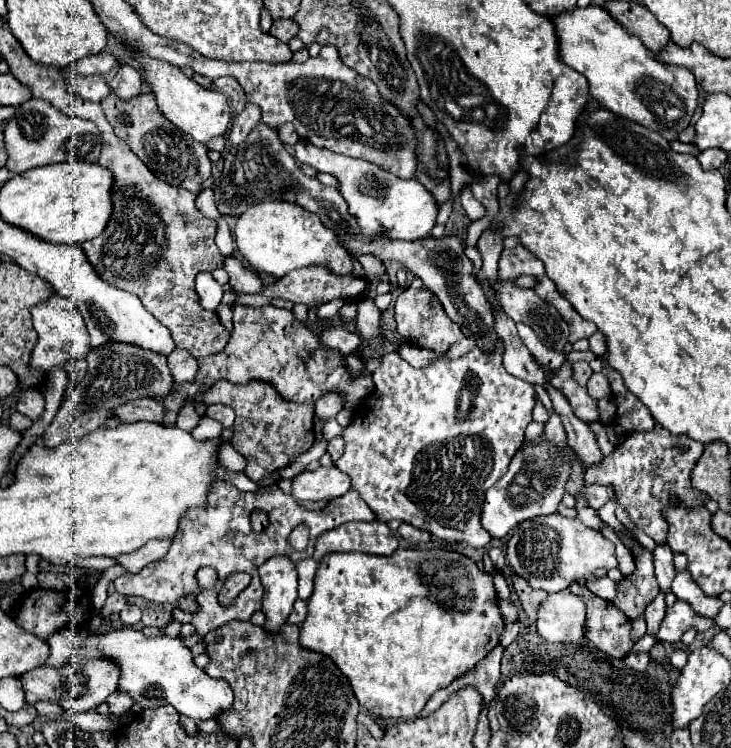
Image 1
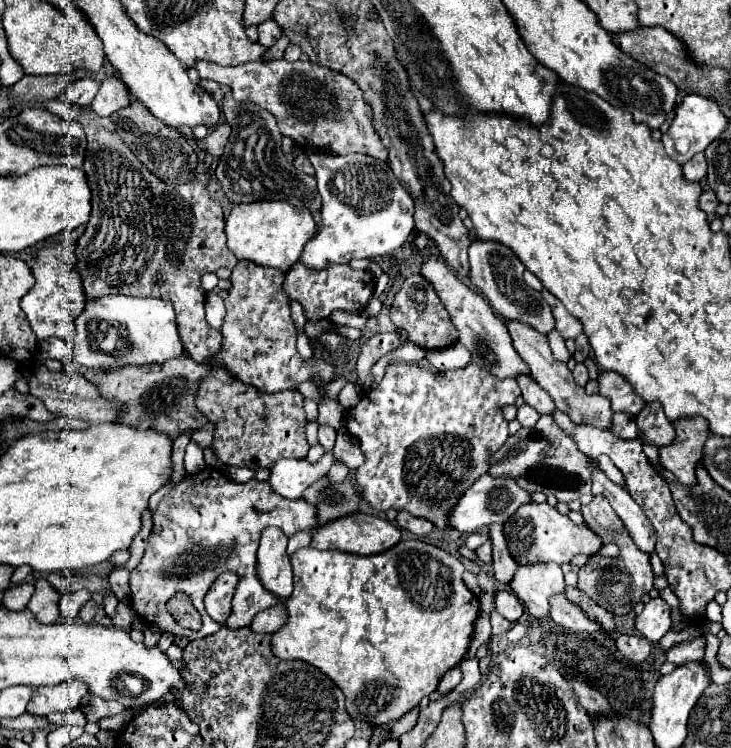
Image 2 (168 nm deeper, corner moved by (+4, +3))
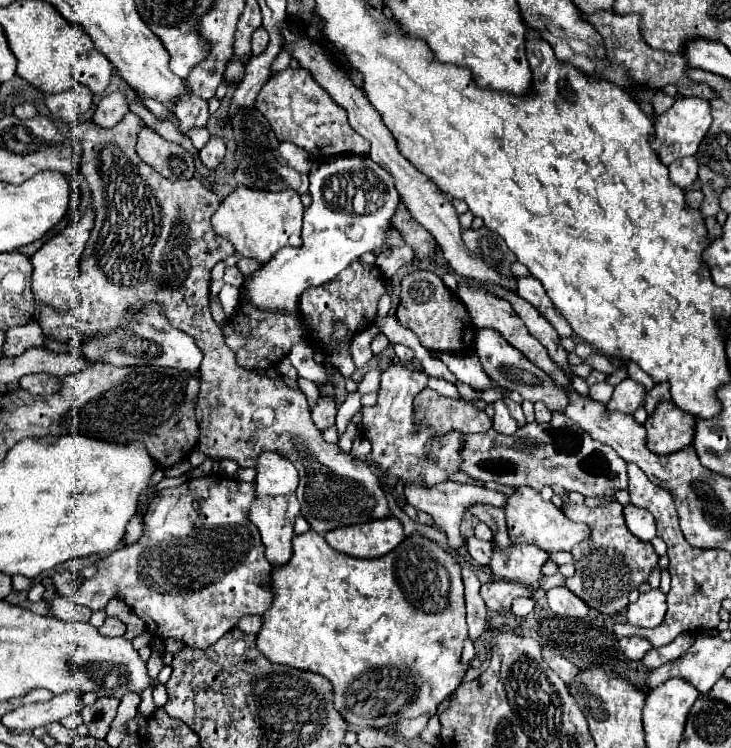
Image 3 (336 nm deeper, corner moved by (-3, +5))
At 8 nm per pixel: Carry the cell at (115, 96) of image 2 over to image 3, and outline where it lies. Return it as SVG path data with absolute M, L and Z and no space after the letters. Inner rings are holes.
M116 90L108 96L104 96L94 112L94 122L98 122L98 126L102 128L112 128L114 124L118 124L122 120L122 116L128 112L128 102L126 96Z

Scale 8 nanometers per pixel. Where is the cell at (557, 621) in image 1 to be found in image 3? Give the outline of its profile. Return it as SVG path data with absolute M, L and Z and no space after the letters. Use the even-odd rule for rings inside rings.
M494 546L494 556L490 560L490 570L510 582L520 582L532 590L542 588L542 566L548 562L548 554L536 546L510 546L508 550L498 550Z

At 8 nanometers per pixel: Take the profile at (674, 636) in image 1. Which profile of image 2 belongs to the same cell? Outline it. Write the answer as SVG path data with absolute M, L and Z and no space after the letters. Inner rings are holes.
M663 598L649 600L641 614L635 616L635 630L647 640L659 642L671 630L671 608Z

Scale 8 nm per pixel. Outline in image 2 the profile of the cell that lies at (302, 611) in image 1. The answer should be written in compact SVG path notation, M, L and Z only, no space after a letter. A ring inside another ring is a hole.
M277 604L273 608L267 608L267 610L261 610L253 622L251 622L251 630L253 632L261 632L261 634L273 634L281 628L283 620L287 618L285 614L285 608L283 604Z

